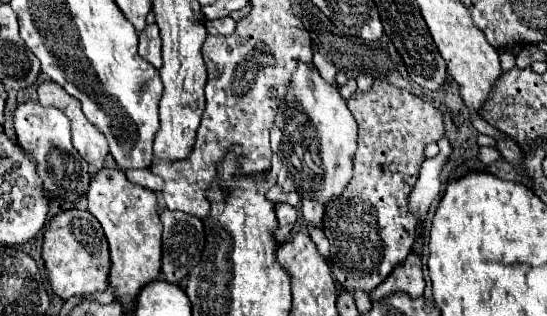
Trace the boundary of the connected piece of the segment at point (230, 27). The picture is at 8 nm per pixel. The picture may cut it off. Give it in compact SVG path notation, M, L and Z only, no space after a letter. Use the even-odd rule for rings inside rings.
M230 16L228 18L218 18L216 22L208 22L206 26L208 34L222 34L222 36L228 36L236 30L236 20L232 20Z

